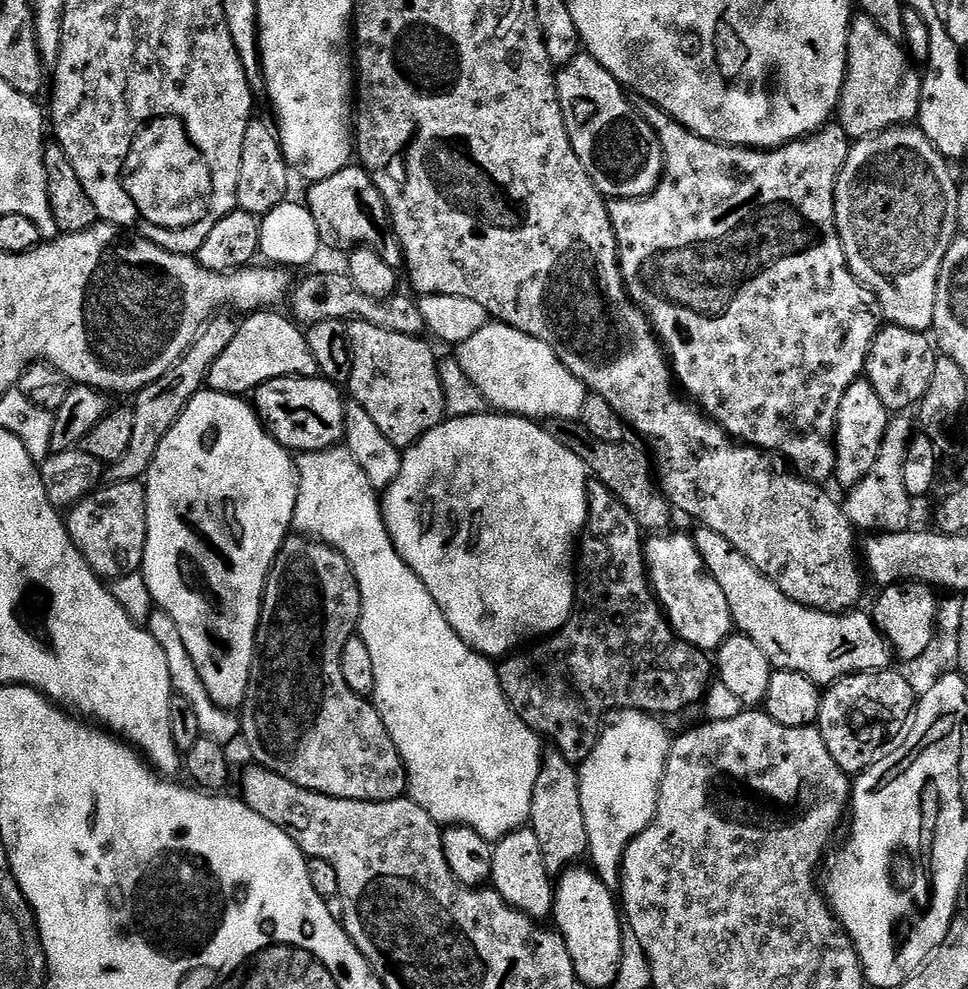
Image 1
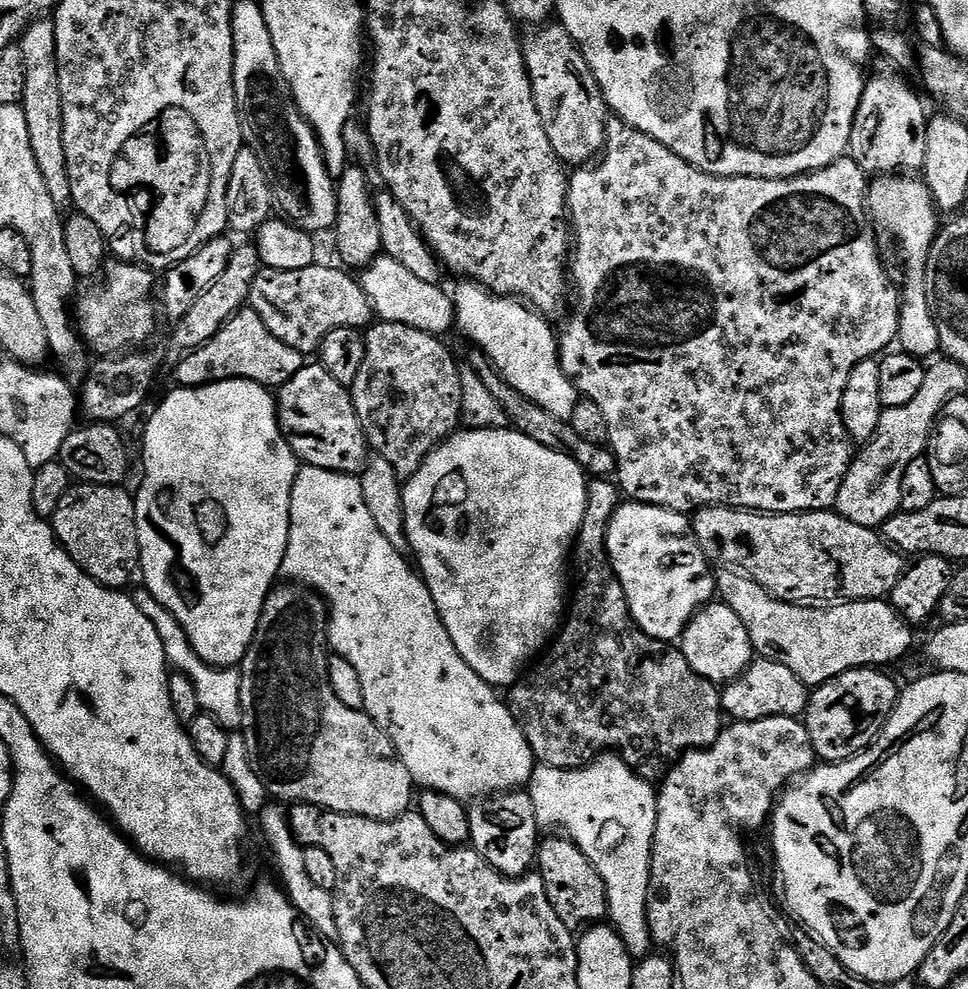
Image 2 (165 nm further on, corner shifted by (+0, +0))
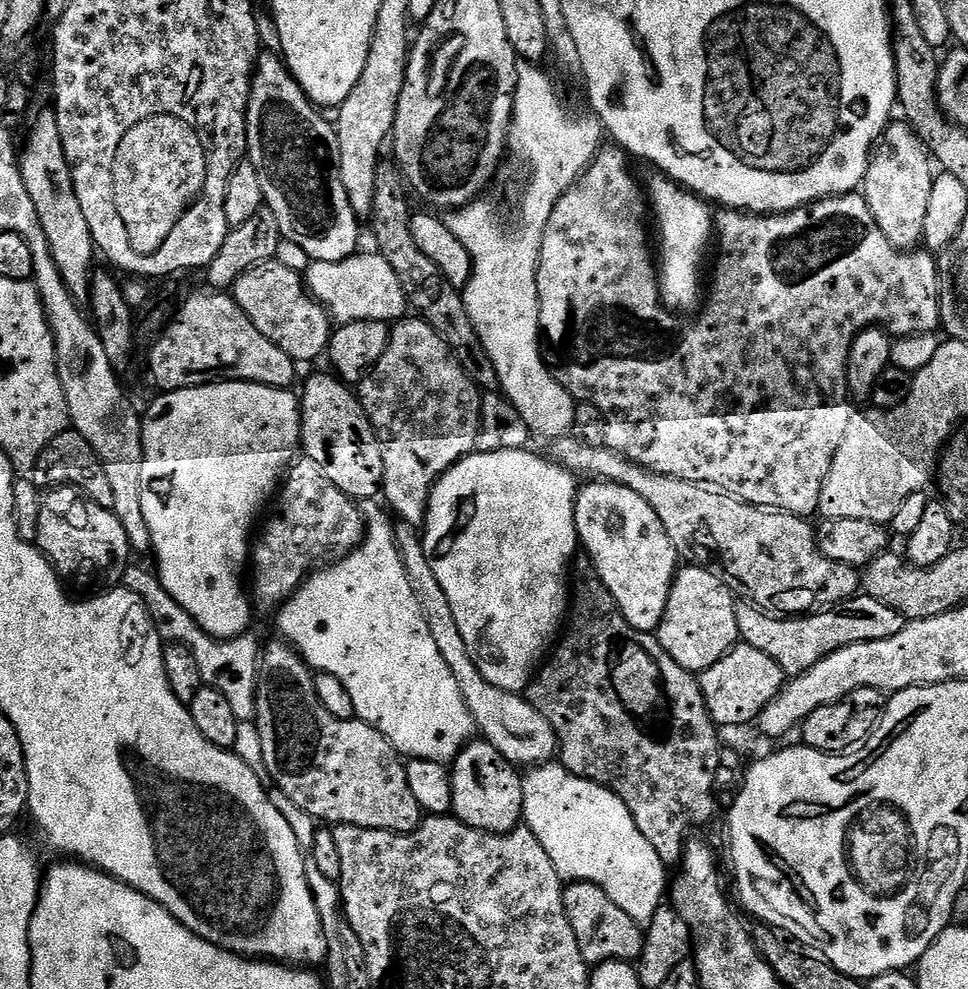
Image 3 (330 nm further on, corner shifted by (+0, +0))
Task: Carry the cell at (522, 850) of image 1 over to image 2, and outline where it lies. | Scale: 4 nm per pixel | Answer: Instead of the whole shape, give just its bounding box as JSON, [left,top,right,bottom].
[468,790,542,876]

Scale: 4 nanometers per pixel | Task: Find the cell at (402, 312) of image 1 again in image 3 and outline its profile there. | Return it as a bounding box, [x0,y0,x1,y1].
[230,259,334,366]

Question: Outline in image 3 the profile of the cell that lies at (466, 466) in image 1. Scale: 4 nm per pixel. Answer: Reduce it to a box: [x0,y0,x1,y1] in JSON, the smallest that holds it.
[422,447,578,694]

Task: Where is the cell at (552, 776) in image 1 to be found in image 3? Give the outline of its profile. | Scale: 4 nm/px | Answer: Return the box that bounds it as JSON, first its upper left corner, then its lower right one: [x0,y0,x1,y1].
[564,880,644,966]

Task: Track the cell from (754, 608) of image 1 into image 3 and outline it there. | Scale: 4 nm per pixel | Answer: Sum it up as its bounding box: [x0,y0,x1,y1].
[736,594,906,678]

